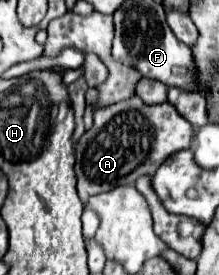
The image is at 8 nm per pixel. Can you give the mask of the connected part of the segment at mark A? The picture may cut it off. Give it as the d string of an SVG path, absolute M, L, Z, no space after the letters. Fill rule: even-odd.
M141 98L117 102L109 108L95 112L95 122L79 142L75 152L77 190L83 204L87 198L99 192L107 192L113 186L131 186L141 174L155 174L161 162L185 148L193 146L193 126L169 104L147 106Z

